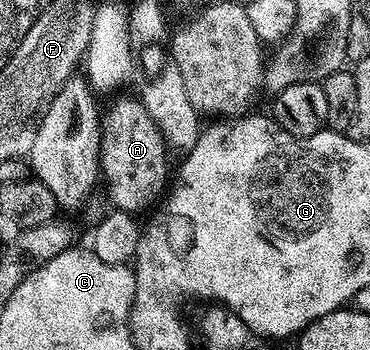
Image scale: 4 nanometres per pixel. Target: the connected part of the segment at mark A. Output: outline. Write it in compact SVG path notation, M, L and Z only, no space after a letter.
M139 99L119 101L108 113L106 110L101 121L99 160L114 208L136 215L142 214L142 209L150 210L164 196L169 185L167 155L169 148L162 133Z

